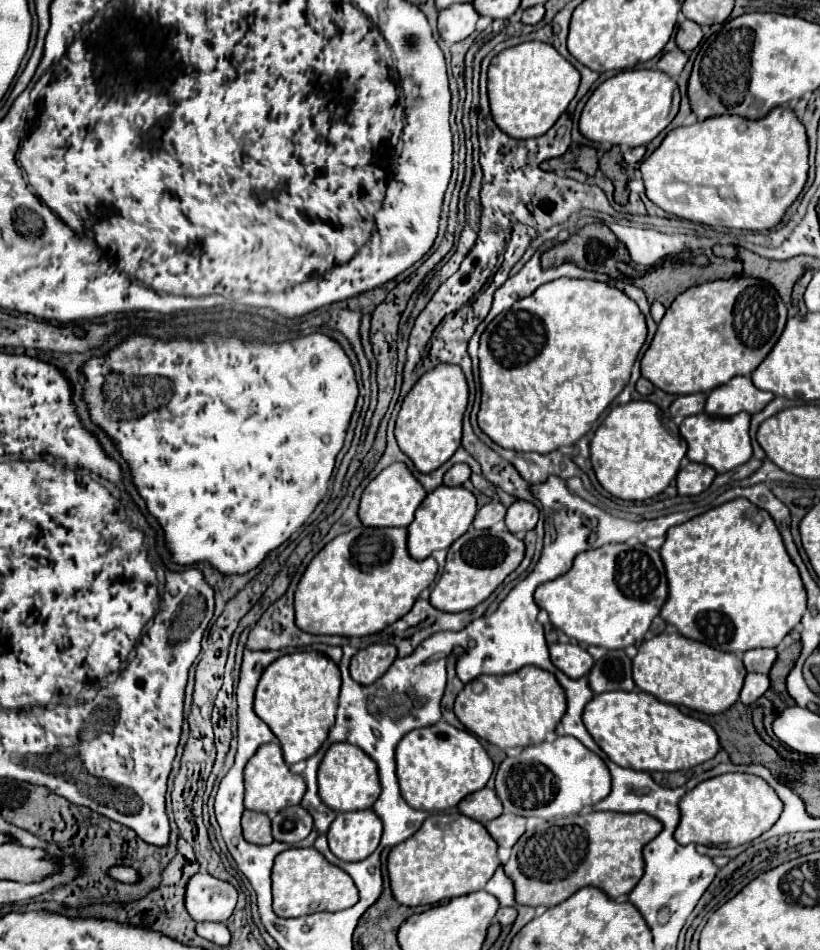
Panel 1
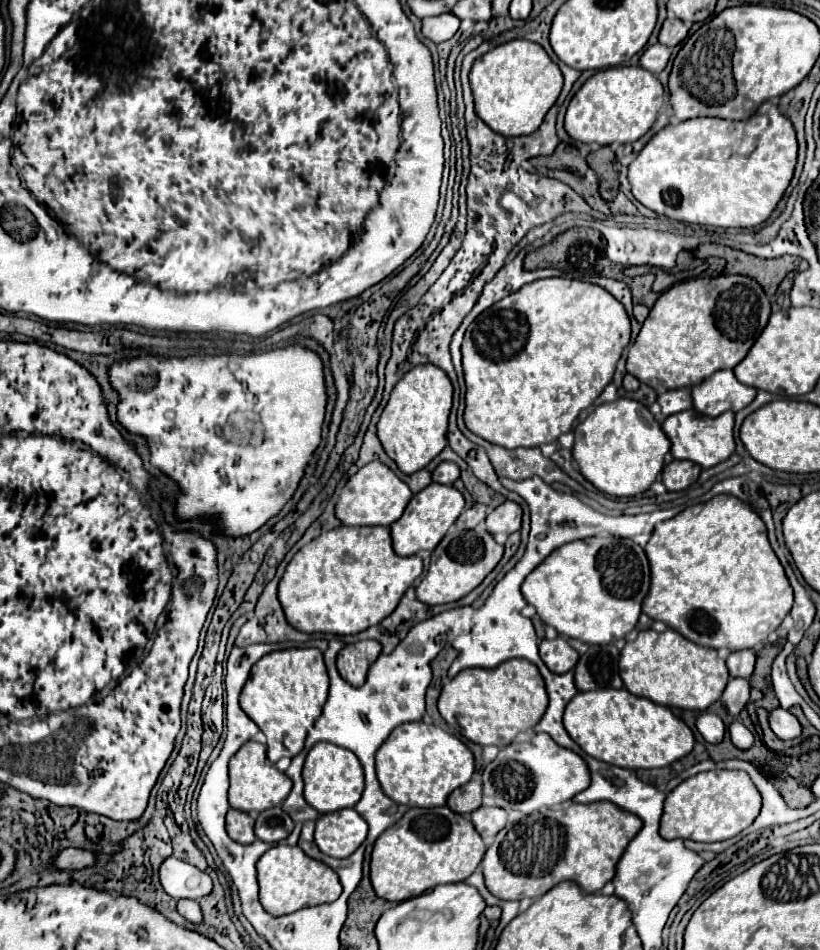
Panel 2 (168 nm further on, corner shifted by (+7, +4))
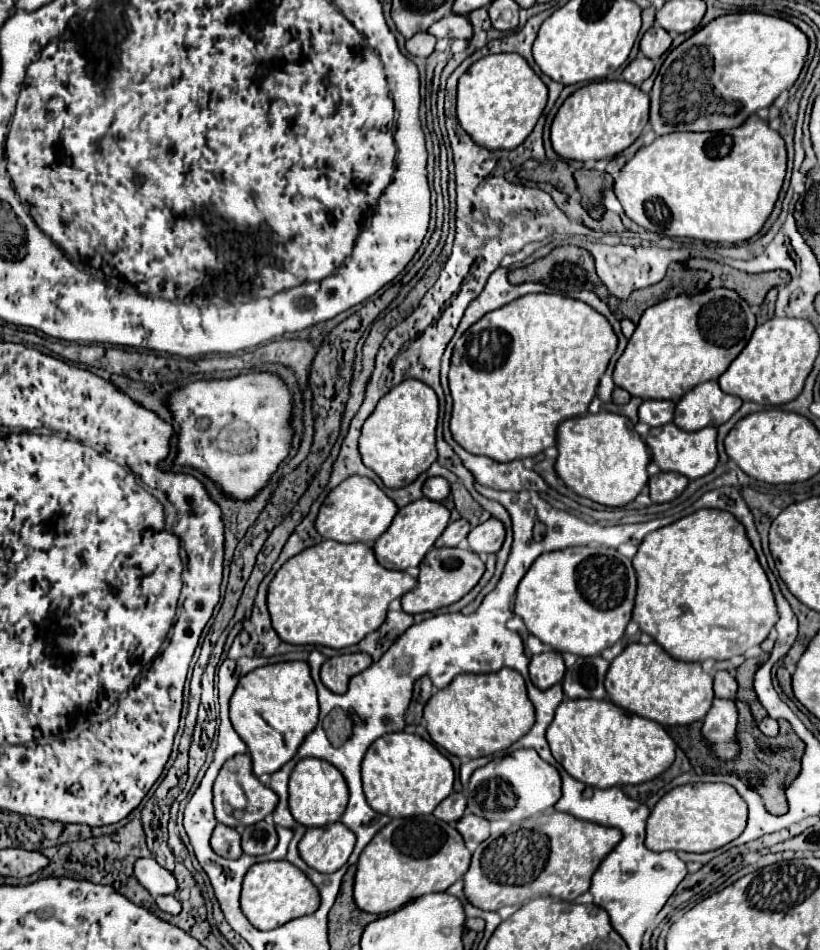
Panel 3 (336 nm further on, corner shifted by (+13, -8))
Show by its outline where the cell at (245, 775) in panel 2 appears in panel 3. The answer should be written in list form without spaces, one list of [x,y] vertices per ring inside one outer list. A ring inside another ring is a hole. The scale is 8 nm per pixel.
[[[239,754],[229,758],[223,768],[219,770],[219,776],[213,784],[213,808],[215,808],[215,820],[219,824],[237,828],[237,826],[251,826],[261,822],[267,814],[271,814],[277,806],[279,798],[277,794],[263,786],[251,770],[251,758],[247,754]]]

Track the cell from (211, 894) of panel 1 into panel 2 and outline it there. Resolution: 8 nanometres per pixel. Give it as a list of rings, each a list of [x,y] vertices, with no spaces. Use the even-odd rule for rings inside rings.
[[[167,858],[159,870],[159,876],[163,890],[175,900],[201,900],[203,896],[209,896],[213,890],[213,882],[205,872],[177,858]]]

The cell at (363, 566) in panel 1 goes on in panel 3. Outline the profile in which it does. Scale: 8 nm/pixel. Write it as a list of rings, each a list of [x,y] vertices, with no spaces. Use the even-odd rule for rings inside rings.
[[[323,540],[295,558],[289,558],[275,578],[269,584],[267,592],[267,608],[271,614],[271,622],[279,638],[287,644],[313,644],[313,646],[329,646],[329,648],[347,648],[361,642],[367,634],[375,632],[387,614],[387,606],[391,600],[401,598],[415,586],[415,578],[407,572],[393,572],[379,566],[373,548],[369,544],[341,544],[335,540]]]

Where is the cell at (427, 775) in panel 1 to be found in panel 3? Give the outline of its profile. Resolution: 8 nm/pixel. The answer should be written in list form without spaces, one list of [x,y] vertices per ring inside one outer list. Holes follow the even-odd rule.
[[[391,732],[377,738],[367,748],[361,764],[361,782],[367,804],[389,818],[431,814],[435,806],[451,794],[453,780],[455,772],[451,762],[433,744],[407,732]]]

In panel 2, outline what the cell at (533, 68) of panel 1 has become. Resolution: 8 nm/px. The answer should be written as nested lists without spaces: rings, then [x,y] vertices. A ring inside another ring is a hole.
[[[511,40],[495,46],[475,60],[469,78],[477,116],[503,136],[533,134],[563,88],[559,66],[547,56],[541,44],[529,40]]]

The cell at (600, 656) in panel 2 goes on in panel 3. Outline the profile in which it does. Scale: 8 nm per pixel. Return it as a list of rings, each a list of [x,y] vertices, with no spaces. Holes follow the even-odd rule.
[[[601,656],[577,658],[577,662],[565,672],[563,692],[567,698],[597,698],[603,700],[607,696],[603,688],[603,678],[607,674],[609,662]]]

